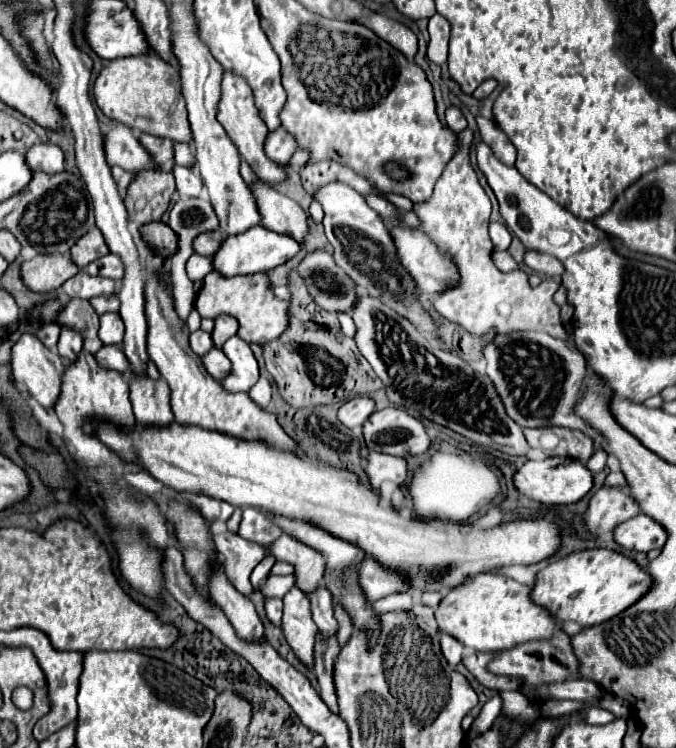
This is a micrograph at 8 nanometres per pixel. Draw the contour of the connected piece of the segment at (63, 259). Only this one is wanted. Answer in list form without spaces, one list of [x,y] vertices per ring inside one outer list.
[[[41,253],[21,265],[25,285],[37,293],[57,291],[69,277],[77,275],[79,269],[69,255]]]

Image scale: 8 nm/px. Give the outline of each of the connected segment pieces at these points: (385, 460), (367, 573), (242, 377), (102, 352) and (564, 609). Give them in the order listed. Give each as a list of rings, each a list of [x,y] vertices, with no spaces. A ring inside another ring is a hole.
[[[369,453],[367,475],[371,479],[373,489],[379,489],[385,481],[401,485],[407,475],[407,461],[401,457],[385,455],[385,453]]]
[[[371,557],[363,559],[361,567],[357,567],[357,583],[361,585],[367,603],[373,603],[375,599],[381,599],[393,591],[409,589],[409,583],[403,575],[389,571],[387,567],[379,565]]]
[[[233,335],[223,345],[223,353],[233,363],[231,373],[223,379],[223,387],[227,391],[233,391],[233,393],[249,391],[259,379],[259,367],[257,367],[257,361],[253,357],[249,343],[245,343],[241,337]]]
[[[103,345],[95,353],[95,357],[107,369],[115,369],[119,373],[125,373],[125,369],[129,369],[129,361],[127,361],[121,345]]]
[[[587,549],[541,569],[531,599],[561,623],[575,621],[581,627],[593,627],[637,603],[651,587],[651,575],[629,557],[611,549]]]

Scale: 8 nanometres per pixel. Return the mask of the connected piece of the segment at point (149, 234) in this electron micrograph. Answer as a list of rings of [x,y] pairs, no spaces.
[[[149,223],[143,225],[141,229],[141,239],[149,245],[153,245],[163,259],[169,259],[177,253],[177,233],[173,233],[173,229],[169,229],[169,225],[165,223]]]

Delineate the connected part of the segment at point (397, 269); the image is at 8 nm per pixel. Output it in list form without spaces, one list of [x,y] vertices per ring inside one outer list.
[[[333,181],[319,187],[313,199],[319,201],[323,207],[323,213],[325,213],[323,227],[325,227],[325,235],[329,243],[335,249],[333,253],[335,263],[355,281],[359,291],[367,291],[369,295],[385,301],[385,305],[389,305],[391,309],[395,309],[397,313],[413,321],[431,339],[435,335],[435,325],[423,313],[417,301],[417,287],[413,279],[409,277],[409,273],[397,261],[391,233],[383,225],[379,215],[373,213],[373,209],[365,203],[365,199],[355,189],[351,189],[349,185],[341,181]]]

